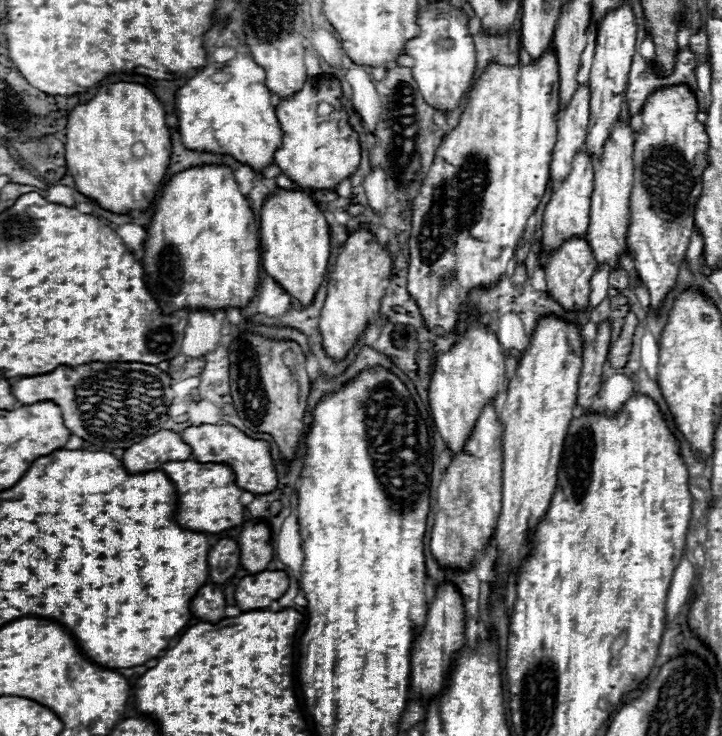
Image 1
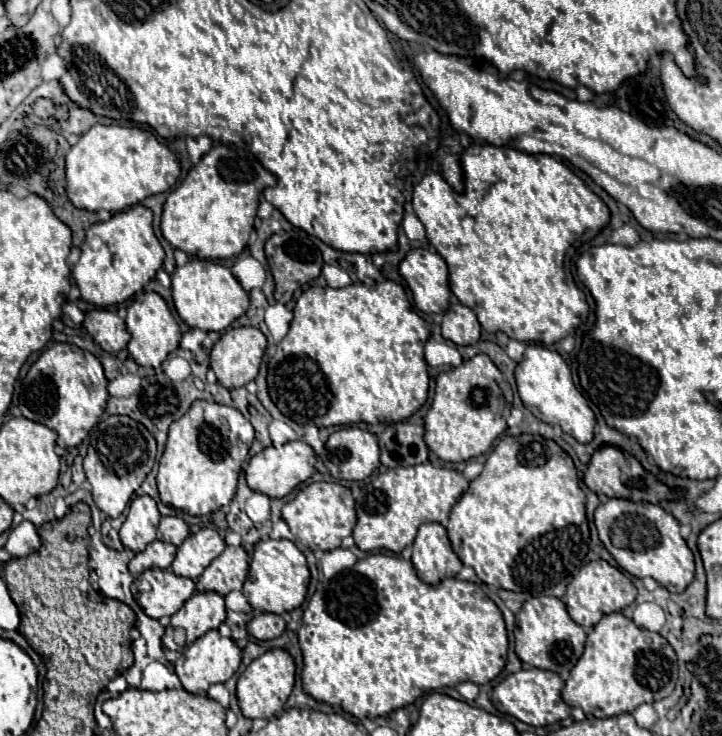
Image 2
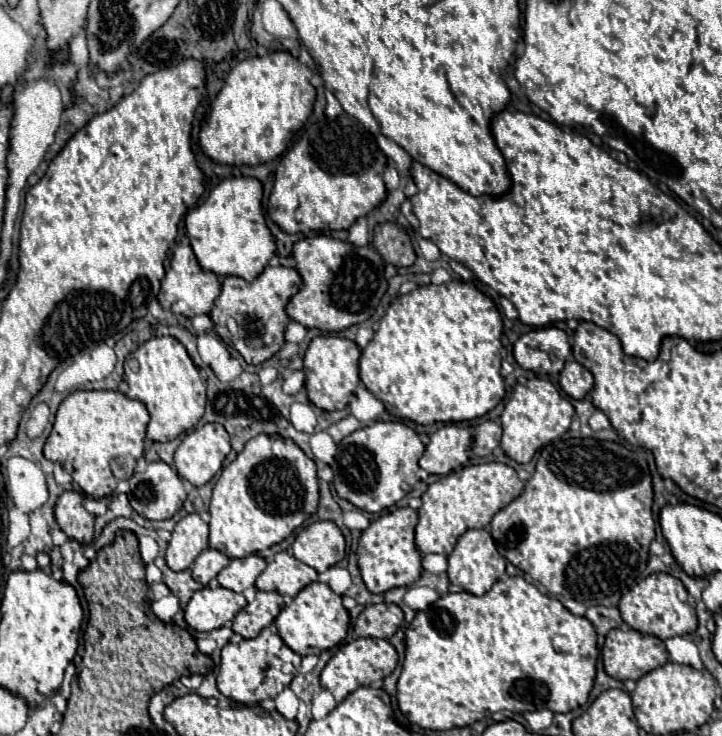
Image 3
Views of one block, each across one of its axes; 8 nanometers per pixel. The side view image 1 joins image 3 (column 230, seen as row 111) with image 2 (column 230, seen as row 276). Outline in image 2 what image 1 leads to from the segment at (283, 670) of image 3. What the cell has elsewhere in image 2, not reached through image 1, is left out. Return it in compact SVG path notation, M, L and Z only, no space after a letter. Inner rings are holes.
M210 630L182 650L182 656L174 662L174 668L182 686L188 692L204 694L210 684L226 682L238 670L240 660L242 660L242 650L234 644L234 640L220 636L218 630Z

